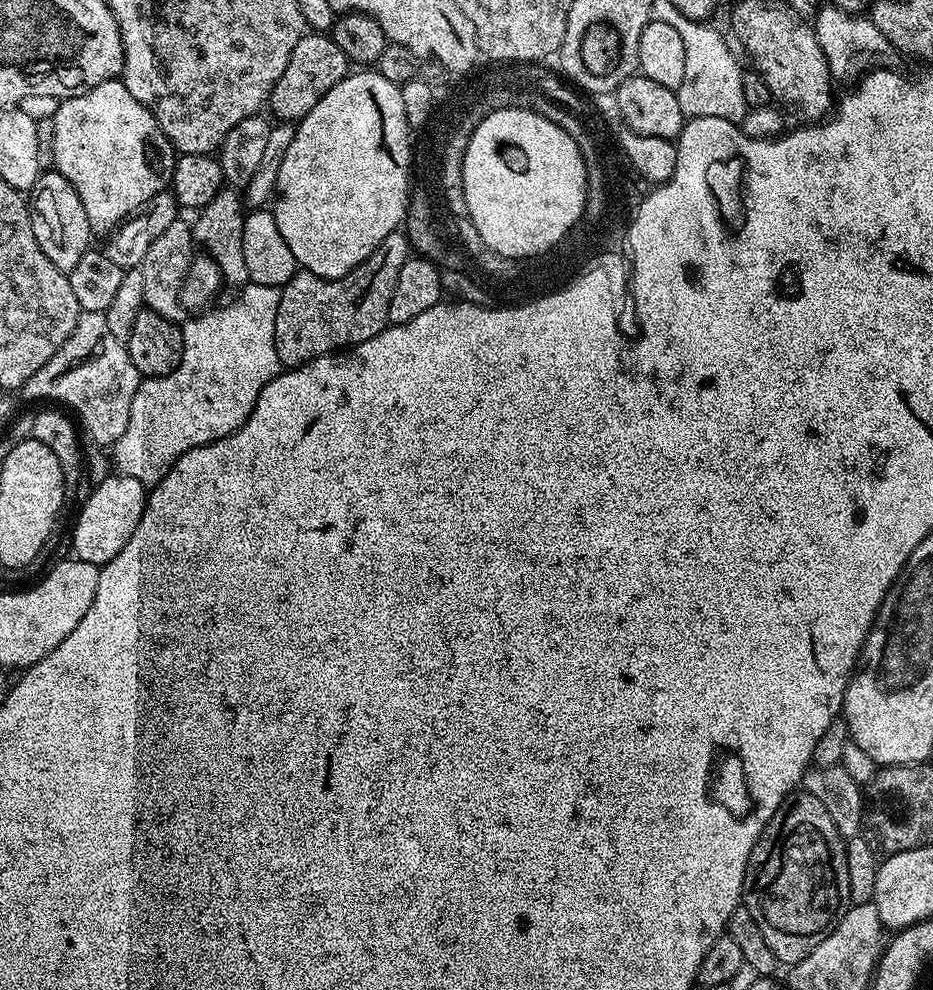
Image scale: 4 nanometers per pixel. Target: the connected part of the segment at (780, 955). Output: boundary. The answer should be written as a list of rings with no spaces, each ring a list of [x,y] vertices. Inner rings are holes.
[[[803,790],[784,800],[770,822],[764,827],[764,833],[758,838],[754,850],[748,859],[748,868],[744,871],[746,885],[742,897],[743,907],[750,910],[750,918],[758,922],[758,930],[762,930],[762,938],[766,938],[766,946],[774,950],[777,961],[781,965],[791,966],[806,958],[826,934],[834,930],[834,926],[844,915],[849,903],[850,880],[846,874],[845,837],[838,834],[838,826],[830,819],[826,806],[814,798],[814,794]]]

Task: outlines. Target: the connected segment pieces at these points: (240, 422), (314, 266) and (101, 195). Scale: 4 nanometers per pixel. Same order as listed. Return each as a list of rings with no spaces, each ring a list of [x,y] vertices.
[[[249,283],[247,286],[239,289],[240,297],[237,300],[229,302],[225,308],[216,308],[213,312],[208,312],[205,316],[196,316],[185,319],[182,324],[184,334],[184,353],[182,362],[168,376],[153,376],[151,378],[141,379],[138,390],[134,394],[134,402],[130,402],[130,422],[126,425],[126,430],[122,433],[122,438],[118,438],[116,443],[111,445],[112,460],[116,463],[115,471],[122,476],[138,478],[145,486],[157,484],[162,477],[171,470],[174,462],[182,454],[194,450],[203,444],[209,444],[215,440],[220,440],[224,436],[230,436],[238,431],[246,422],[246,418],[254,410],[254,406],[260,397],[260,391],[273,380],[275,376],[280,375],[282,365],[278,358],[276,349],[276,319],[278,318],[278,302],[280,301],[280,288],[274,286],[262,286],[261,284]]]
[[[358,70],[344,77],[342,82],[338,82],[338,86],[334,86],[326,95],[320,99],[318,106],[314,106],[314,110],[310,110],[310,114],[306,114],[304,119],[295,125],[296,133],[294,140],[290,144],[290,148],[286,150],[285,157],[282,158],[281,168],[277,174],[277,184],[274,195],[274,215],[278,222],[278,230],[282,230],[282,238],[286,238],[286,246],[290,246],[290,254],[294,254],[297,265],[303,271],[312,272],[316,276],[321,276],[327,280],[334,278],[342,278],[350,270],[354,270],[354,266],[358,266],[366,258],[370,258],[373,250],[382,243],[380,236],[385,239],[393,232],[397,231],[392,224],[401,227],[402,221],[409,208],[410,201],[410,169],[406,166],[406,160],[396,160],[396,146],[390,148],[390,144],[382,144],[382,114],[388,114],[390,102],[392,106],[396,104],[396,96],[401,92],[401,85],[394,80],[382,78],[381,72],[377,70]]]
[[[123,79],[107,80],[98,86],[94,86],[88,92],[79,92],[77,96],[61,99],[58,110],[52,115],[52,121],[54,122],[53,162],[55,171],[61,172],[70,182],[70,186],[74,186],[74,190],[78,190],[78,198],[82,198],[82,206],[86,209],[86,218],[90,218],[90,230],[97,237],[104,238],[115,232],[132,213],[137,212],[146,202],[150,202],[150,198],[154,198],[154,194],[163,192],[169,187],[178,157],[177,153],[174,151],[172,143],[164,137],[164,132],[158,126],[152,111],[142,102],[138,102],[138,98],[134,98],[134,94],[130,94],[130,90],[126,90]]]

